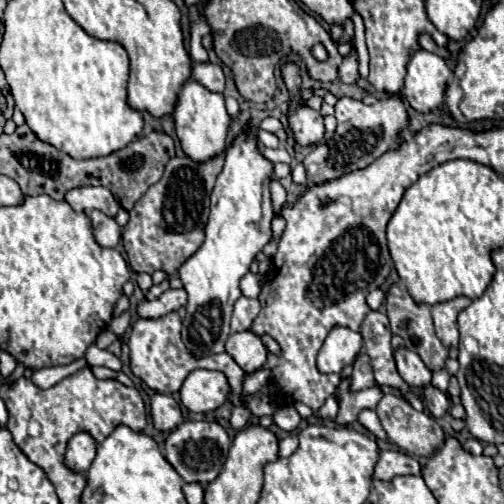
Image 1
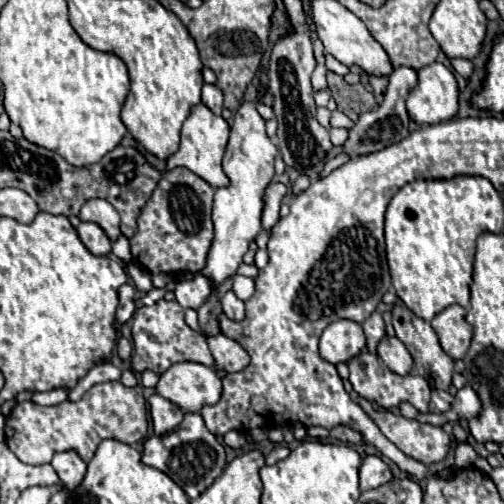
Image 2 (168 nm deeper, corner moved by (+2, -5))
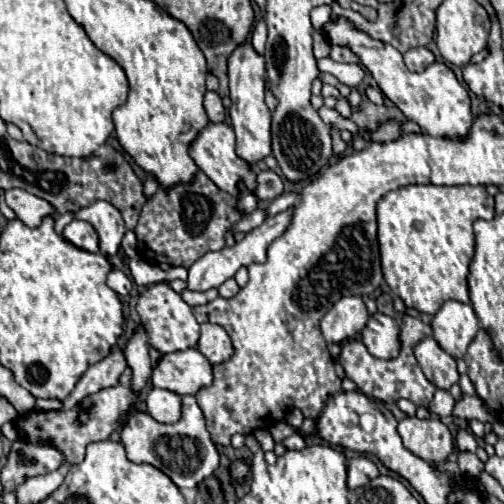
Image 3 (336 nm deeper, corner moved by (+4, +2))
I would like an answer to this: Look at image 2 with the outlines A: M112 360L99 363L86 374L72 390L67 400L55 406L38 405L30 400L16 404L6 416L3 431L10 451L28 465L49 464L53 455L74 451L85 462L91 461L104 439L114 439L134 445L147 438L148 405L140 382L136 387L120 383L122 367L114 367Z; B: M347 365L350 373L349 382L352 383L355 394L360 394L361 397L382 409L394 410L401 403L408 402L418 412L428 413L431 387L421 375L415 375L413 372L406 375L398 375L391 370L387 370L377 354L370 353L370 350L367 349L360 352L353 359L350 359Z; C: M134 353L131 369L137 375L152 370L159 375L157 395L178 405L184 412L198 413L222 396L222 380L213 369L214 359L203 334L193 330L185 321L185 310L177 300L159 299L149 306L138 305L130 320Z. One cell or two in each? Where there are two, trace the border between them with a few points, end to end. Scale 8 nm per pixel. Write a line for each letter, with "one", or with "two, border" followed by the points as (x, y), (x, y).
A: two, border (118, 380), (94, 384), (80, 397), (72, 401), (66, 400)
B: one
C: two, border (212, 367), (201, 362), (181, 361), (175, 362), (159, 375)

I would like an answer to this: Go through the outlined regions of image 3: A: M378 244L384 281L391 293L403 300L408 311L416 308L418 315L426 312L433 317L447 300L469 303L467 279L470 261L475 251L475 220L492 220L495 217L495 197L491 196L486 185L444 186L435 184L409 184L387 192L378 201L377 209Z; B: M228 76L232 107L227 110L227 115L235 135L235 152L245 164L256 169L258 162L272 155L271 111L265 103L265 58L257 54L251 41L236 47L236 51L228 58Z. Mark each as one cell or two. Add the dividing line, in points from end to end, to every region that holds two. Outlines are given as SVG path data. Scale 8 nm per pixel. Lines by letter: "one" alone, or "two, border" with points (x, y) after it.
A: one
B: one

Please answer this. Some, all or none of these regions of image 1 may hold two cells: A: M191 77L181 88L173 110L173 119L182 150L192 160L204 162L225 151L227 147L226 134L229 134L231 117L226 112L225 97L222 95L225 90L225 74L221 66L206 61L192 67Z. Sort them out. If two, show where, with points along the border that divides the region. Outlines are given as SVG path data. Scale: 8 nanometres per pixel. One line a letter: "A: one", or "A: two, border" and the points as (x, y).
A: two, border (192, 78), (201, 85), (221, 93)

